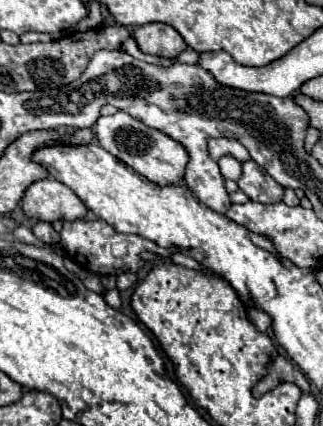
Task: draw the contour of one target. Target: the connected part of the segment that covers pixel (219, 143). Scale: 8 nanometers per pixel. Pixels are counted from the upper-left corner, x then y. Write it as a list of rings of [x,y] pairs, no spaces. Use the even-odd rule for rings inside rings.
[[[217,137],[217,139],[209,139],[209,155],[211,159],[219,159],[223,155],[233,155],[237,157],[239,161],[247,161],[249,159],[249,153],[247,149],[235,141],[235,139],[225,139],[225,137]]]

